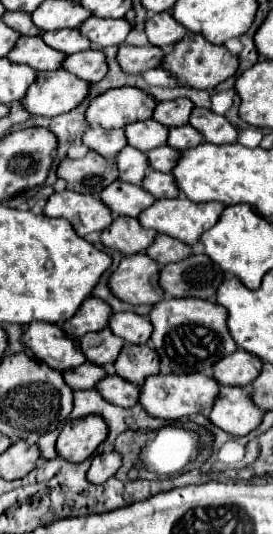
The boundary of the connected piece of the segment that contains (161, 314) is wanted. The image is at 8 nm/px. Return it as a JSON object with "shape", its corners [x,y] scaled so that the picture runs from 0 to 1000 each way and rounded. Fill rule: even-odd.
{"shape":[[[604,558],[560,573],[546,599],[560,607],[553,648],[590,667],[597,700],[736,697],[773,704],[788,674],[810,674],[868,655],[861,637],[846,637],[846,622],[832,622],[832,581],[802,577],[788,566],[714,558]]]}

